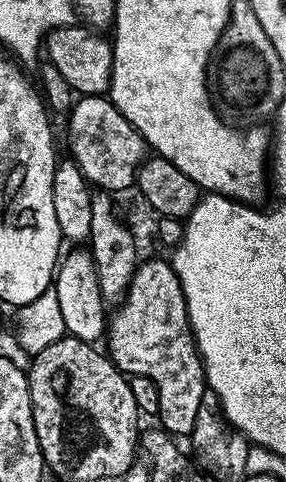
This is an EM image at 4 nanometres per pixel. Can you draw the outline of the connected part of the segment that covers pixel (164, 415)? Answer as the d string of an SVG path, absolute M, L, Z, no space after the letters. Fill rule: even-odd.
M169 260L166 261L146 261L135 268L134 277L130 281L130 285L126 288L126 295L120 307L113 310L112 316L108 321L108 341L110 337L110 349L108 348L108 356L123 373L130 377L147 377L152 379L152 383L156 383L158 394L160 395L160 403L158 404L157 420L160 419L161 428L175 438L189 438L193 431L193 425L196 423L197 415L203 410L204 399L202 396L207 396L208 386L206 383L206 368L202 366L202 356L198 353L198 345L194 341L194 335L190 332L190 320L188 319L188 311L186 310L186 300L184 299L184 291L180 287L180 279L176 275L173 264Z

